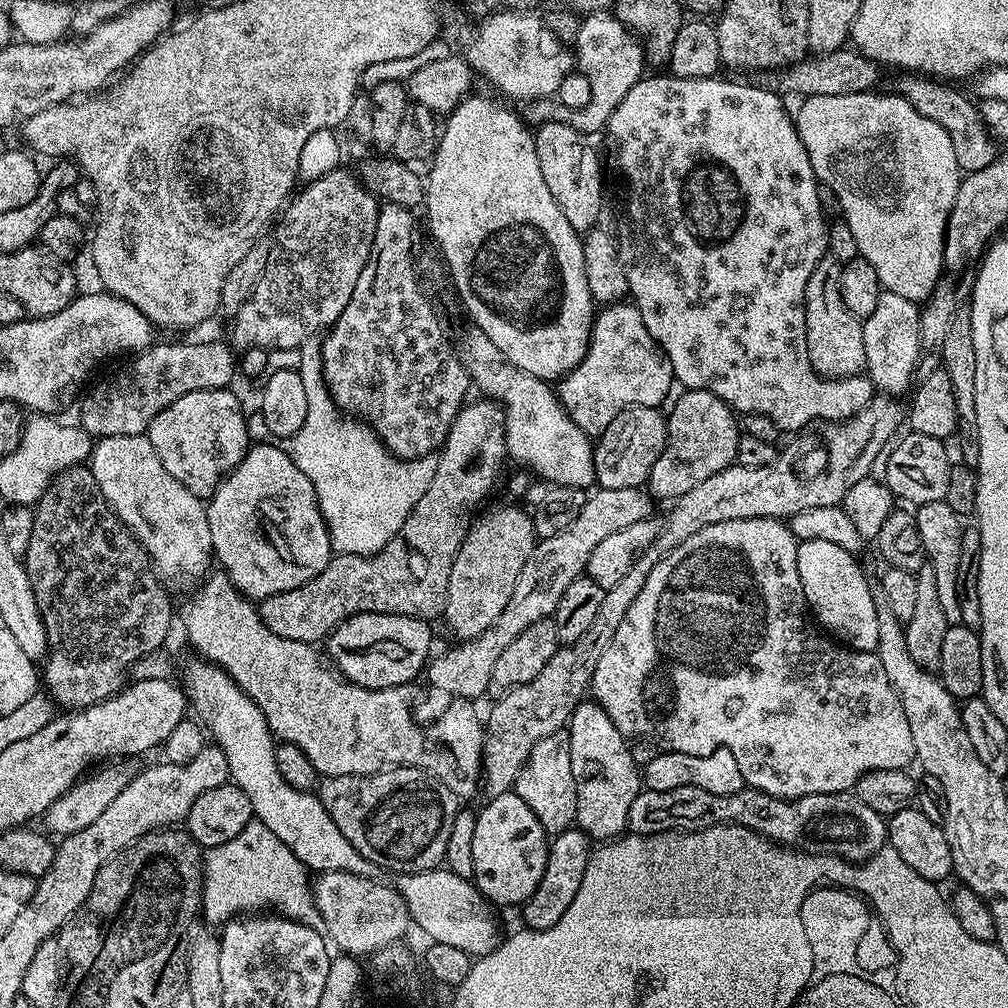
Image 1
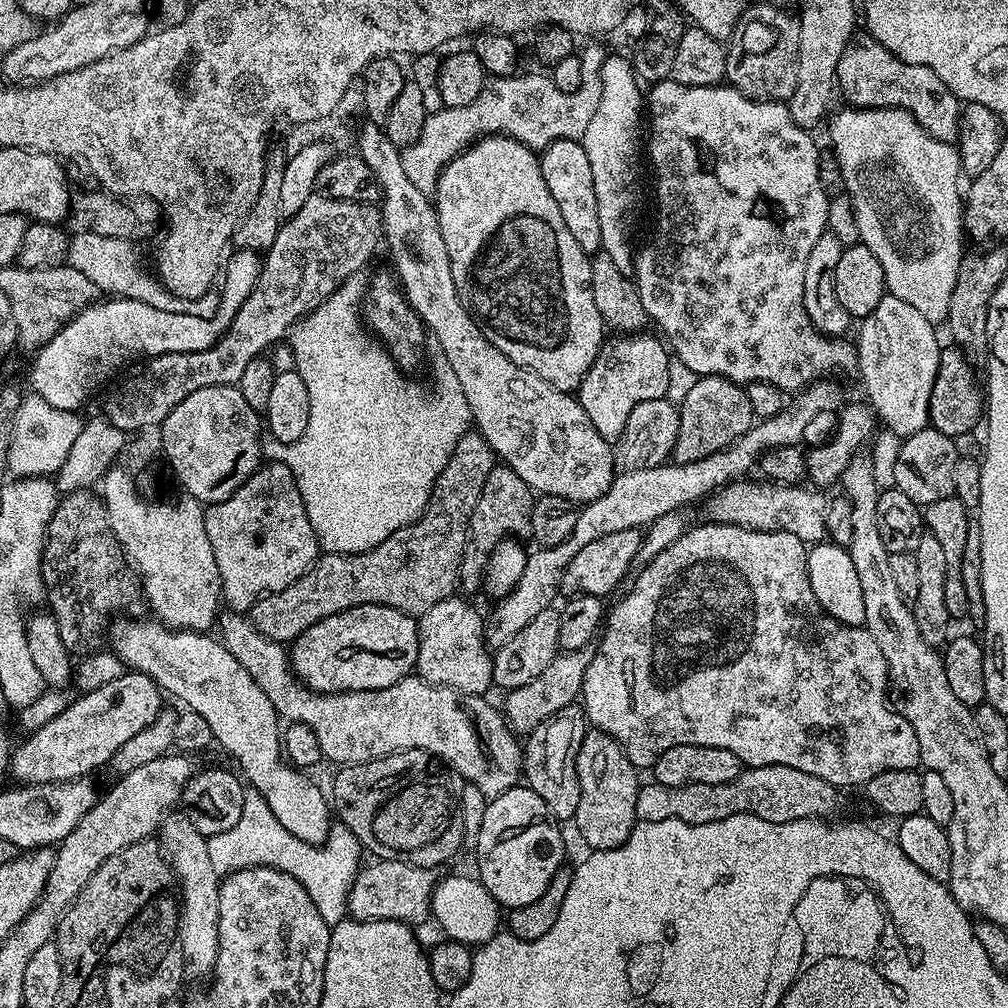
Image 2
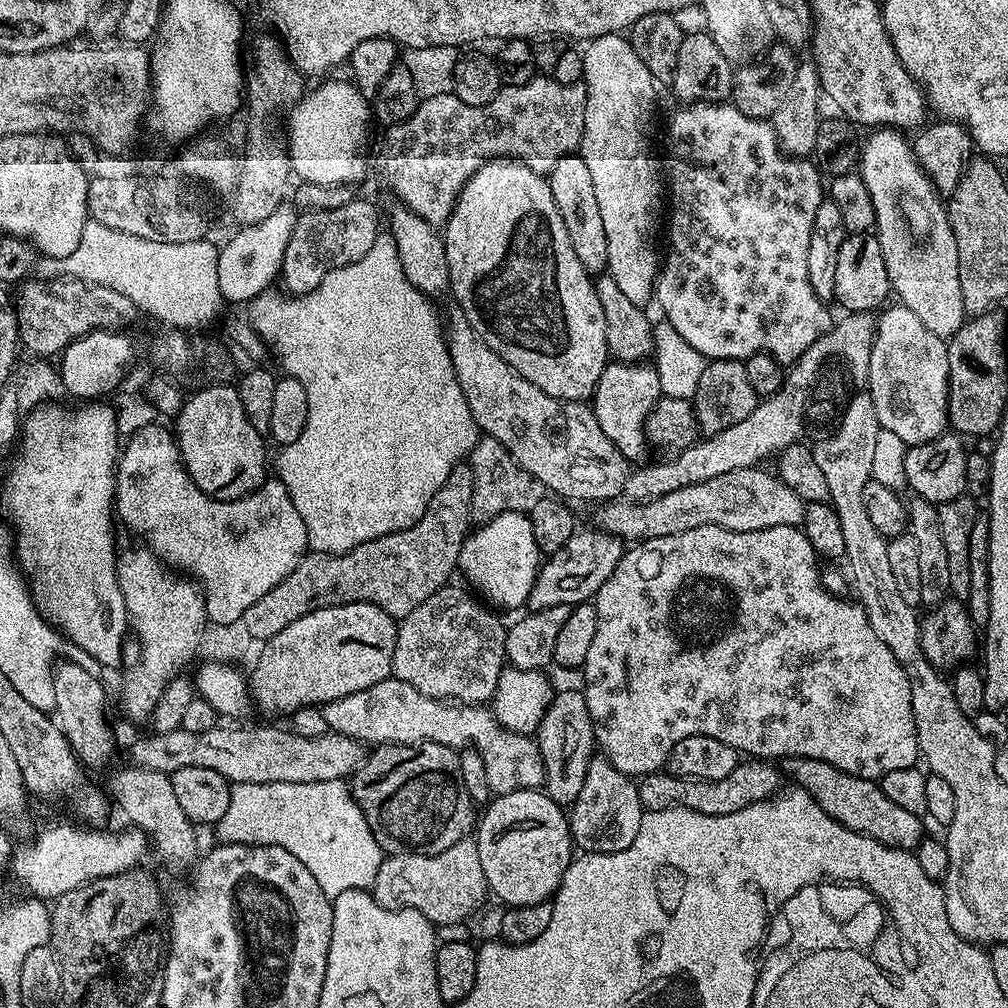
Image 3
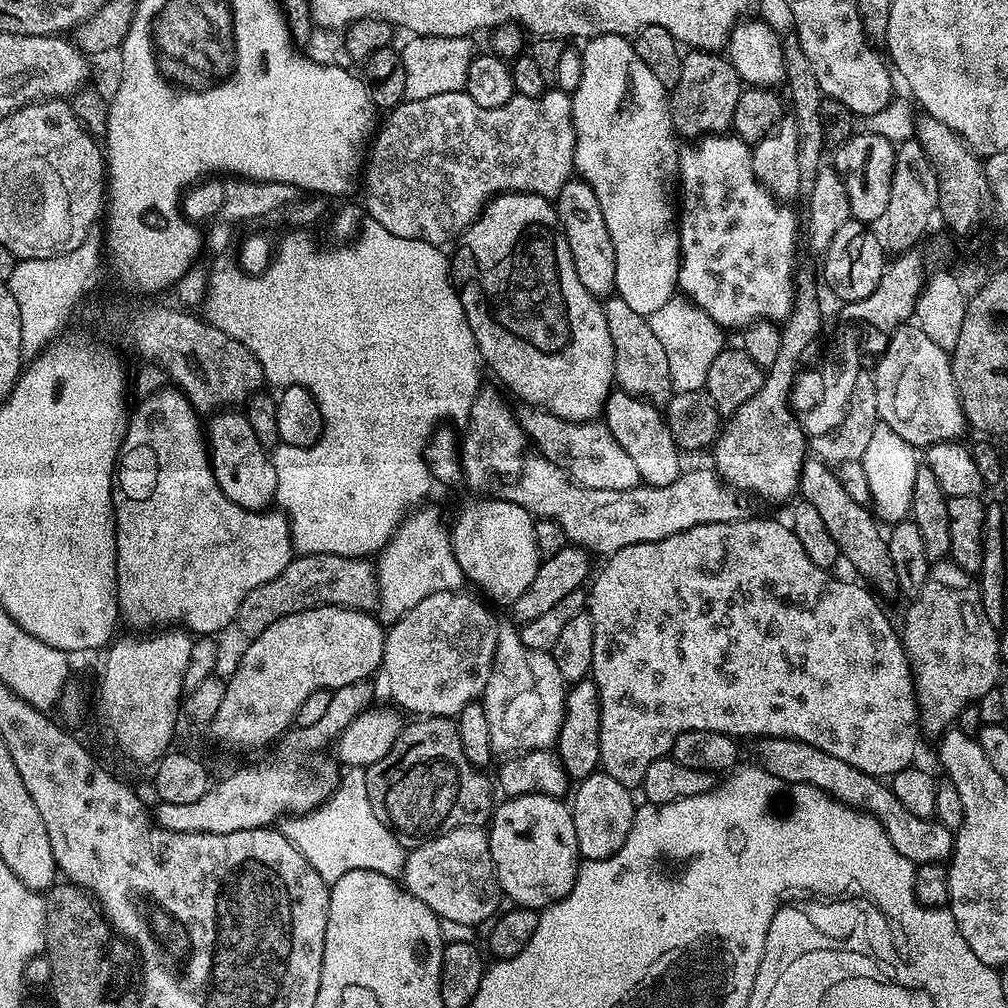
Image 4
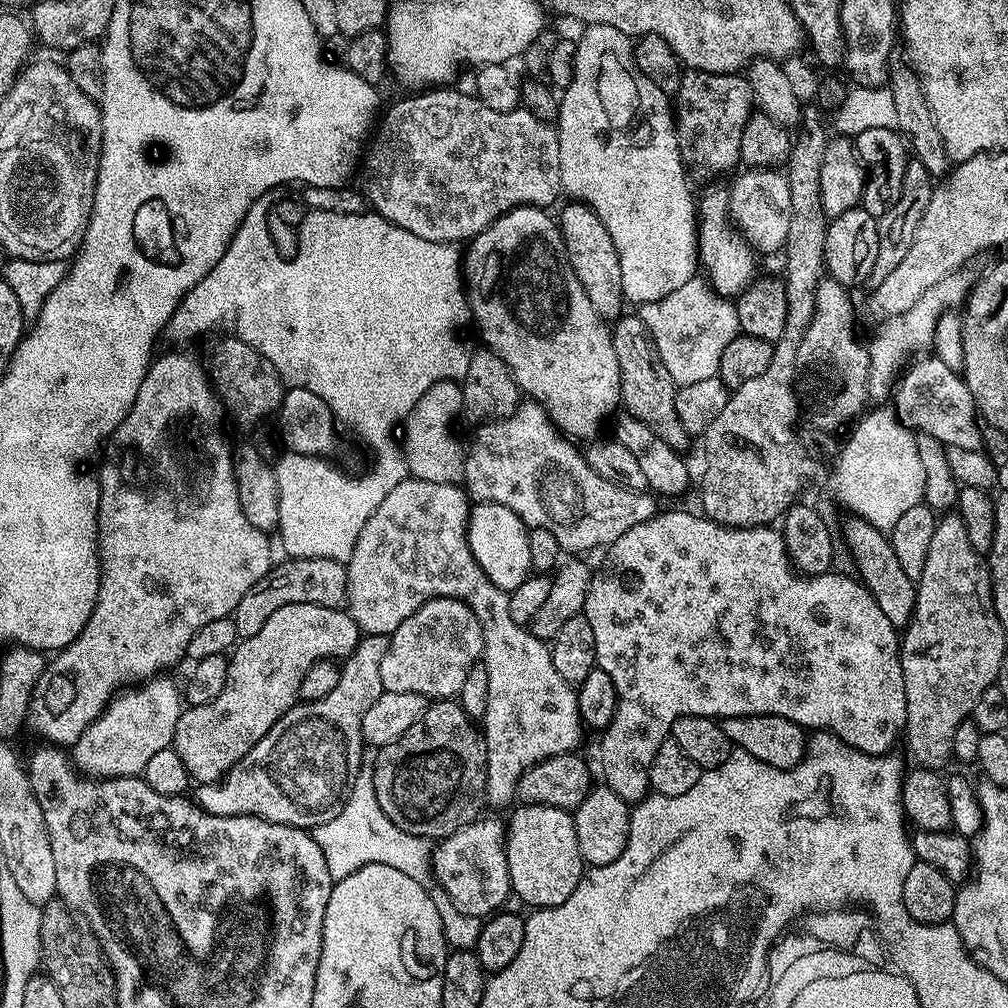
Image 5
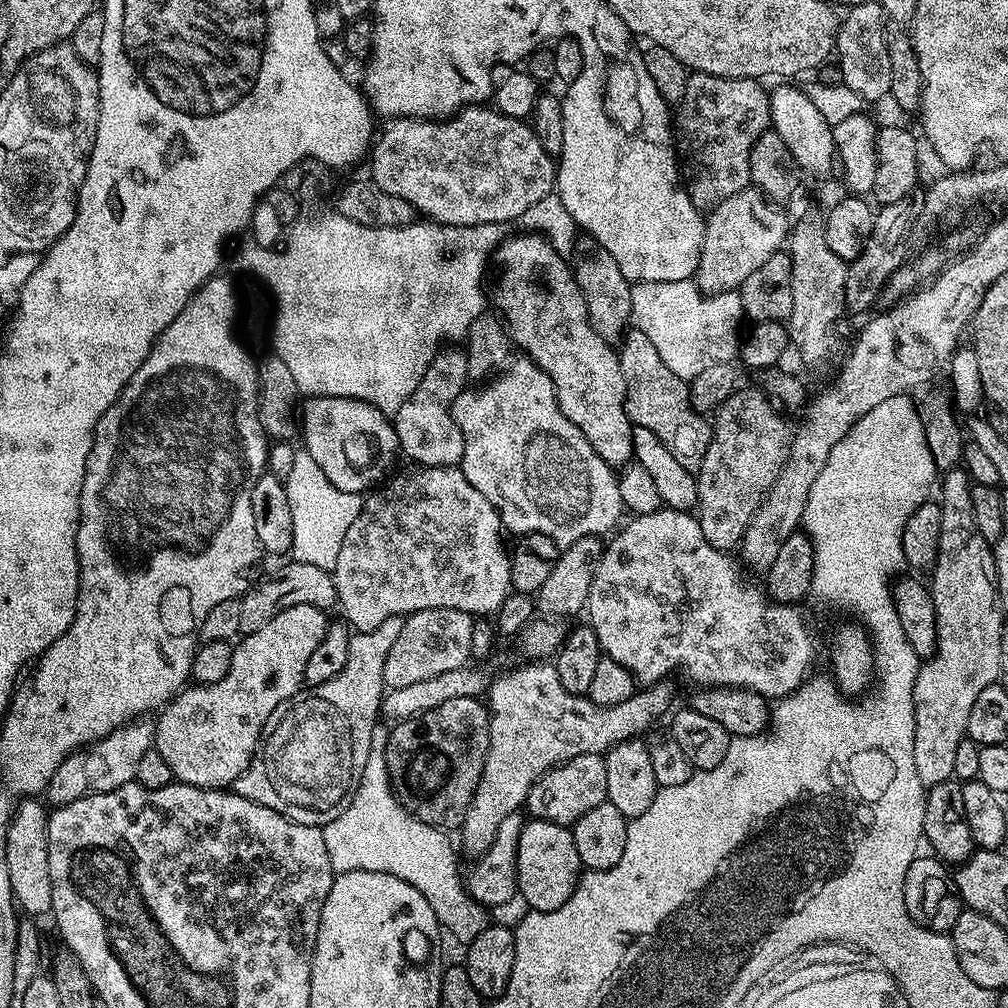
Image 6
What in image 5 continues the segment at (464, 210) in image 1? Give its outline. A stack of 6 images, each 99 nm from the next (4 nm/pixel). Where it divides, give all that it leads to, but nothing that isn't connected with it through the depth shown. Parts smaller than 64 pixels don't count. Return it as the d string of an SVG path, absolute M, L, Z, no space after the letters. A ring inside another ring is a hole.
M526 207L512 208L506 214L498 217L486 230L482 230L478 235L473 236L467 245L467 248L469 247L468 252L466 248L462 256L462 279L466 285L468 306L471 319L474 321L474 328L476 324L481 338L484 339L483 347L498 356L502 362L506 362L506 366L512 375L512 381L518 385L521 393L544 407L544 413L552 419L553 424L560 429L565 437L571 438L576 442L581 442L580 440L592 442L601 435L599 432L600 427L604 424L604 419L608 415L611 417L621 403L618 354L614 354L611 327L600 317L598 310L594 310L590 298L586 298L586 290L582 290L582 282L578 282L578 274L574 274L574 270L566 258L564 235L560 232L559 223L553 217L551 220L547 216L548 214L542 208Z

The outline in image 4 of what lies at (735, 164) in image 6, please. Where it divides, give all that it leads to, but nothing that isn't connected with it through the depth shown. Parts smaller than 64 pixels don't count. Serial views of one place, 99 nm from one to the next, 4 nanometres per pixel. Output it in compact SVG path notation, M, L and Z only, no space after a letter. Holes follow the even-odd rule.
M699 50L685 51L678 86L670 89L673 129L681 137L688 136L684 138L727 133L732 128L734 106L738 106L741 91L740 75L723 55Z

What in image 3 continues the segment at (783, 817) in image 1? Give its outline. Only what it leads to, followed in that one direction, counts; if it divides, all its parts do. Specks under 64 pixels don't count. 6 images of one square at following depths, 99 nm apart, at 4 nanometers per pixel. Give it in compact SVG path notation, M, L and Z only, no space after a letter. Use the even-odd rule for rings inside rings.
M752 758L747 762L737 764L734 770L730 770L730 774L726 774L726 778L717 780L687 780L672 776L666 770L652 772L639 781L640 801L645 812L689 808L698 814L717 816L734 814L734 810L742 810L746 806L758 803L759 800L773 799L781 791L781 769L775 763L765 762L759 758Z

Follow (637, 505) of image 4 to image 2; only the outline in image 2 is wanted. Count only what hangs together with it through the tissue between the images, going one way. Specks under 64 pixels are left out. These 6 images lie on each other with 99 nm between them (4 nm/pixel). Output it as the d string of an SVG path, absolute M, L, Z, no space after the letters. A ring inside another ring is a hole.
M741 479L739 482L733 483L731 486L707 497L706 503L703 505L703 507L705 506L704 512L708 515L705 517L713 524L737 524L743 528L758 530L759 532L794 534L794 538L805 542L820 542L827 537L826 510L828 509L829 497L820 493L823 491L812 490L816 492L810 492L806 488L800 488L804 486L777 486L772 482L761 482L759 479L756 479L757 481L752 479Z

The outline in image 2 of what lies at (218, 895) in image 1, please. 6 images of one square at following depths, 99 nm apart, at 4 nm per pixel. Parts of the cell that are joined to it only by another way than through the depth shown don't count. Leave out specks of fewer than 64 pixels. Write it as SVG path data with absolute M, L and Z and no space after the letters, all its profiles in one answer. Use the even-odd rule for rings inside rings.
M254 790L245 791L242 802L242 814L230 830L222 830L222 834L208 837L206 851L210 854L210 863L216 875L223 878L230 872L243 868L276 868L294 877L310 894L314 906L318 906L318 914L329 926L345 919L348 905L348 891L356 881L356 873L362 867L362 849L358 838L345 824L333 823L323 844L307 844L294 834L290 834L274 818L270 806Z

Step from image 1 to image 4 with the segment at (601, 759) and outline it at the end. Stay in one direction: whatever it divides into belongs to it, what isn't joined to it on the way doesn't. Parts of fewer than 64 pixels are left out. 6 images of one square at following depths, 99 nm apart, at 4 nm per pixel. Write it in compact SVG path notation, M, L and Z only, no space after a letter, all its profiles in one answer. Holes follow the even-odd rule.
M602 770L590 773L575 785L570 807L574 818L574 834L578 834L578 850L584 860L605 860L622 850L630 834L632 819L636 817L637 805L632 804L632 796L629 788Z

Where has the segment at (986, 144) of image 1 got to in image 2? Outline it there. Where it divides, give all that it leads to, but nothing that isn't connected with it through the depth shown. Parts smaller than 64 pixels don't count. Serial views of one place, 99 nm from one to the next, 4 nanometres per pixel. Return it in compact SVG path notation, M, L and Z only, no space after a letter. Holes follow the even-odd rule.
M861 36L861 40L849 40L846 50L838 58L836 82L839 91L844 91L848 99L845 101L853 108L901 108L911 112L914 122L918 122L926 134L947 144L955 143L960 135L962 101L953 94L950 86L946 86L934 70L908 64L871 36Z

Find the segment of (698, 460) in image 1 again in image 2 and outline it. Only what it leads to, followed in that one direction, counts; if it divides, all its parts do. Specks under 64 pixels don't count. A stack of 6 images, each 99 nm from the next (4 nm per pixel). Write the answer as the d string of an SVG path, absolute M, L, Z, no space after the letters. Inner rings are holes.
M701 376L694 382L694 386L687 392L678 404L680 421L678 422L678 436L676 445L673 446L672 456L675 463L698 462L698 458L706 458L715 452L728 448L742 434L749 432L754 423L752 407L747 391L741 385L730 382L721 376Z

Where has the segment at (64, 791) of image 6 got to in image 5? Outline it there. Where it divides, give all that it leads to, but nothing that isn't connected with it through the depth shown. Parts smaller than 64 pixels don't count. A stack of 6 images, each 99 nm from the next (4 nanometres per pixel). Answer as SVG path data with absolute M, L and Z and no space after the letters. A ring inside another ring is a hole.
M164 674L153 676L151 680L129 687L109 700L104 713L90 726L86 726L84 733L71 745L70 755L77 772L89 778L105 780L117 780L119 776L140 776L146 770L146 762L150 762L151 756L158 754L158 750L172 747L174 730L182 711L182 692L168 678Z

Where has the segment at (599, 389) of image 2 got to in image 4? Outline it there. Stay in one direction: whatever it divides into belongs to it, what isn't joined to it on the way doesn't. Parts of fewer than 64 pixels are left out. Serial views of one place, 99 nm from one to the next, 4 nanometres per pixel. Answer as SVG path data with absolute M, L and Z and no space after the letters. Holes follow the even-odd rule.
M614 390L604 403L602 422L610 430L614 442L630 454L634 467L638 470L641 481L650 486L670 486L682 475L680 457L682 452L677 447L665 420L665 413L657 405L631 396L628 392Z

